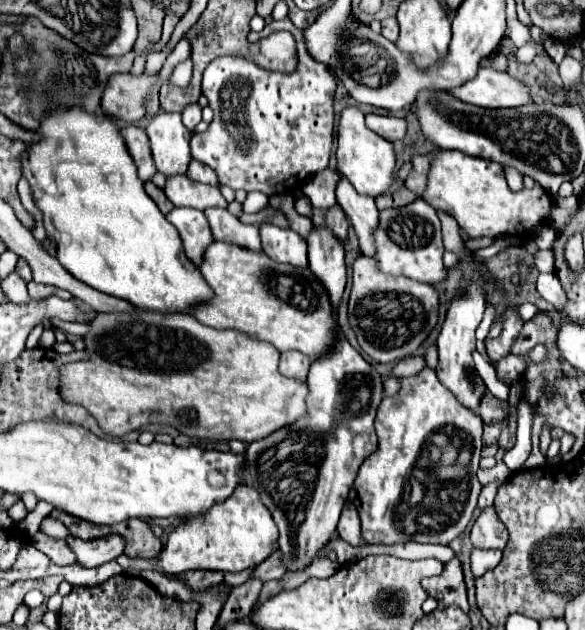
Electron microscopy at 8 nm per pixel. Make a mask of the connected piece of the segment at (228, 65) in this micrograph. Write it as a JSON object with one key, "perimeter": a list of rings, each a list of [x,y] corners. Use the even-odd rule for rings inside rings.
{"perimeter":[[[286,17],[282,21],[272,21],[266,25],[260,33],[250,31],[248,41],[258,41],[262,37],[268,37],[276,31],[290,31],[296,39],[296,51],[298,51],[298,69],[292,73],[280,73],[280,71],[268,71],[260,65],[256,65],[248,57],[218,57],[214,59],[202,79],[202,93],[208,99],[210,109],[214,111],[214,119],[204,133],[194,133],[190,139],[192,157],[200,163],[212,167],[218,175],[218,181],[222,185],[228,185],[230,189],[244,189],[244,191],[262,191],[266,195],[274,195],[278,191],[290,189],[292,185],[306,183],[312,175],[326,169],[330,159],[330,147],[332,147],[332,131],[334,131],[334,107],[332,107],[332,95],[336,89],[336,79],[328,71],[324,63],[316,63],[306,47],[302,29],[294,27],[292,21]]]}

